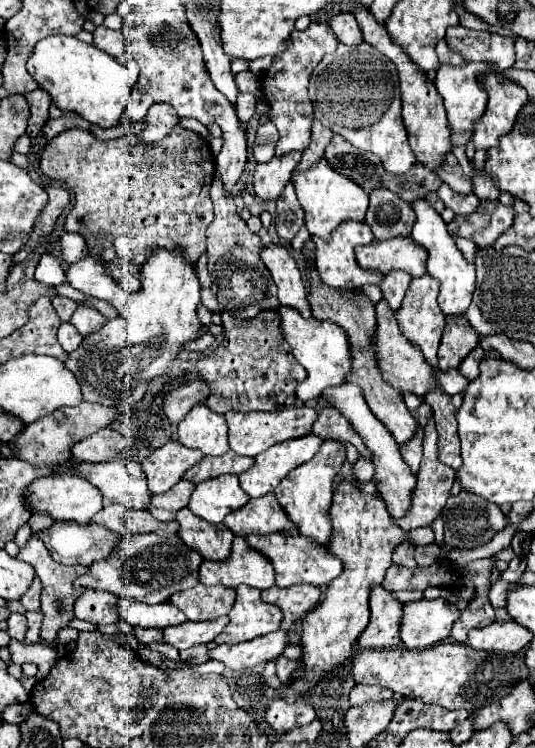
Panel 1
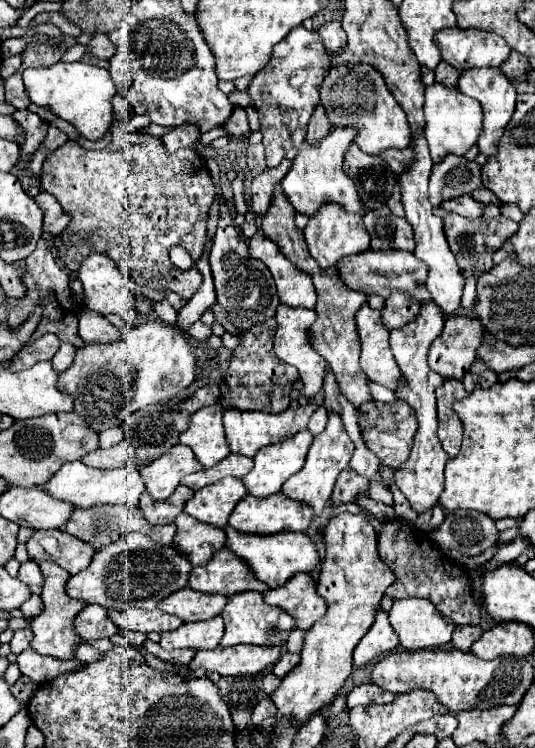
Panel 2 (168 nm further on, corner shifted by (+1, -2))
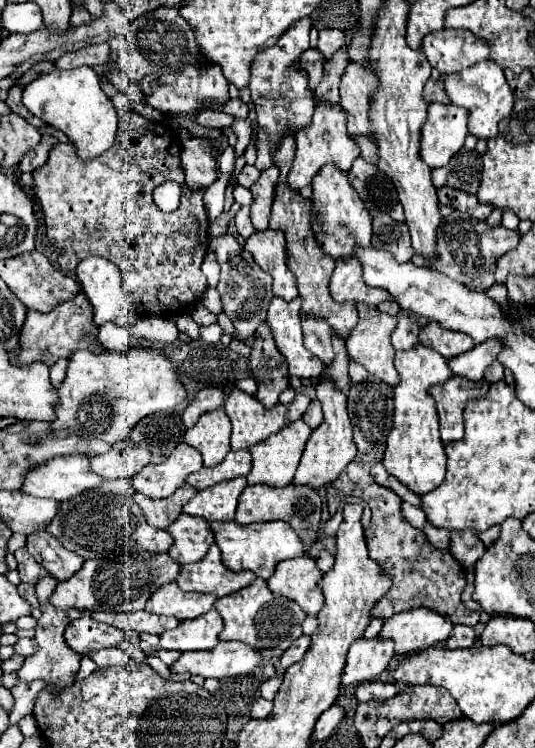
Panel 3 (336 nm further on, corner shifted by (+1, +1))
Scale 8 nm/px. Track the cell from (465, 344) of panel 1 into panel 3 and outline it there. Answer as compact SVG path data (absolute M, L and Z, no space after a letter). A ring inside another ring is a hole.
M428 323L420 331L418 339L420 339L420 343L424 347L430 347L430 349L438 351L446 359L452 359L456 355L462 355L462 353L470 351L476 345L472 341L472 337L468 337L464 333L452 333L452 331L440 329L440 325L436 325L436 323Z

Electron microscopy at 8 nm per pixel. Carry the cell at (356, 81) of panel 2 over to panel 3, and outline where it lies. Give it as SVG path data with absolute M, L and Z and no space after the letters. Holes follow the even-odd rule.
M348 63L340 83L340 107L348 113L348 133L368 135L368 93L372 93L372 73L358 63Z

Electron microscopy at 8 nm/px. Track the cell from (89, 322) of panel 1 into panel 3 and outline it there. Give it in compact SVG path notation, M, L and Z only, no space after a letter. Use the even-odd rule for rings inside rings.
M104 323L98 329L98 343L106 349L106 351L118 351L118 353L126 353L132 347L132 333L124 327L112 325L112 323Z

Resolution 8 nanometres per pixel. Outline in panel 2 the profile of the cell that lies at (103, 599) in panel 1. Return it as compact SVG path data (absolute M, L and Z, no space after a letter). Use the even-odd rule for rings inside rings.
M86 604L76 616L76 632L82 640L110 638L118 632L116 624L108 618L108 610L100 604Z

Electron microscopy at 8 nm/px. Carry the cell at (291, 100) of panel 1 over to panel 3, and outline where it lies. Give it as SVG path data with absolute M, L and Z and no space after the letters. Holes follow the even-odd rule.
M304 17L280 37L276 45L270 49L264 49L260 57L254 59L252 63L252 75L250 75L250 91L252 91L252 101L256 105L256 115L258 115L258 141L256 141L256 167L260 171L268 169L272 161L272 149L280 143L280 137L284 135L284 129L288 125L300 127L308 125L312 121L314 114L315 98L313 93L308 93L308 78L306 73L300 71L297 67L297 59L300 53L304 53L310 48L310 29L312 21L310 17Z

